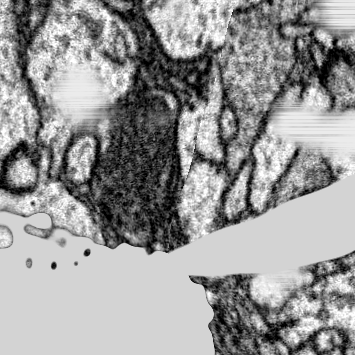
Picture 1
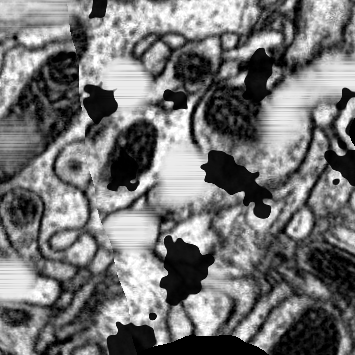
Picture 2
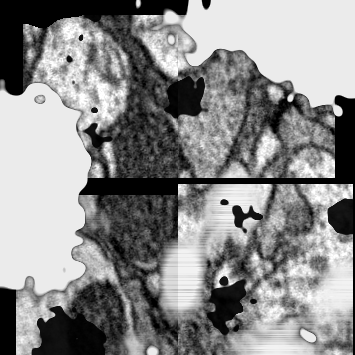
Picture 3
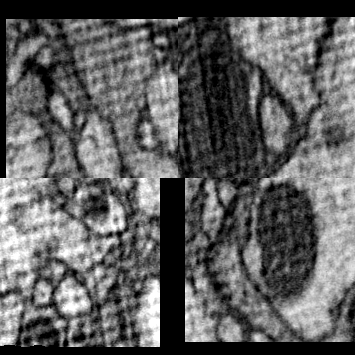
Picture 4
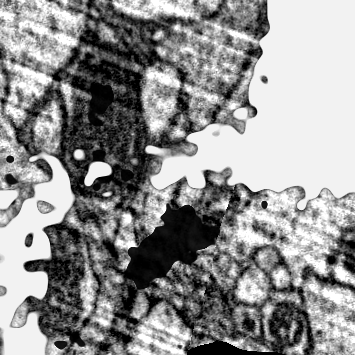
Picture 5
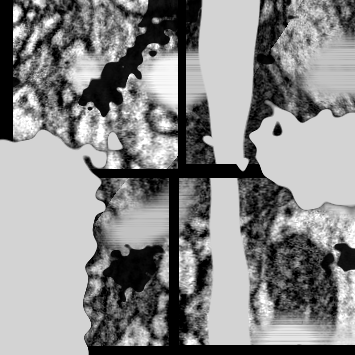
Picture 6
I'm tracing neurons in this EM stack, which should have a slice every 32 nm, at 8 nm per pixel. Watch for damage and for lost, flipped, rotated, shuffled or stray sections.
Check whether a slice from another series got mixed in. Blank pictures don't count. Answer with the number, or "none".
2

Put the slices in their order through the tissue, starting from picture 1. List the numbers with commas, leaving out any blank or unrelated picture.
1, 3, 4, 5, 6

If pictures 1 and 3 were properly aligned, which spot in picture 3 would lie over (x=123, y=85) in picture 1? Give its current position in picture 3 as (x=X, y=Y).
(x=121, y=105)

